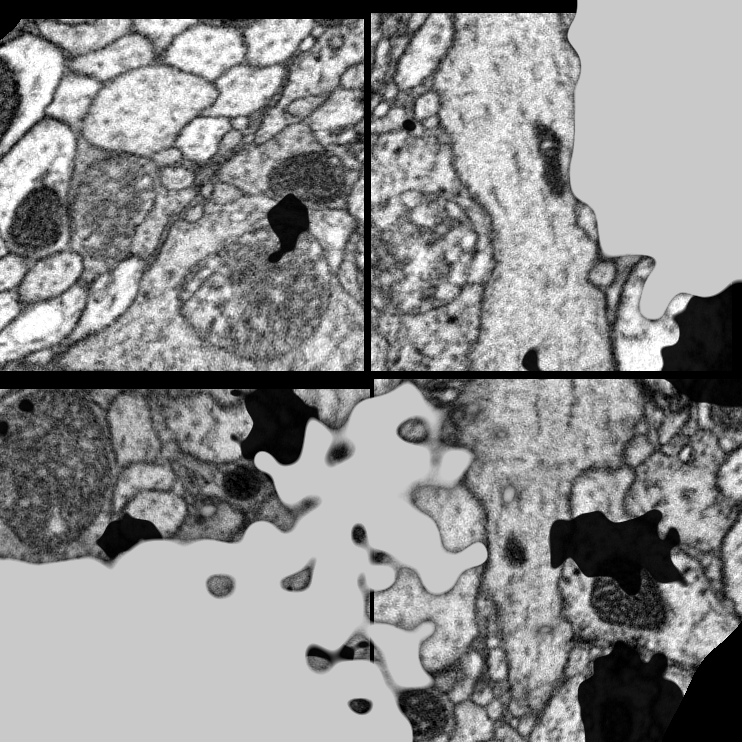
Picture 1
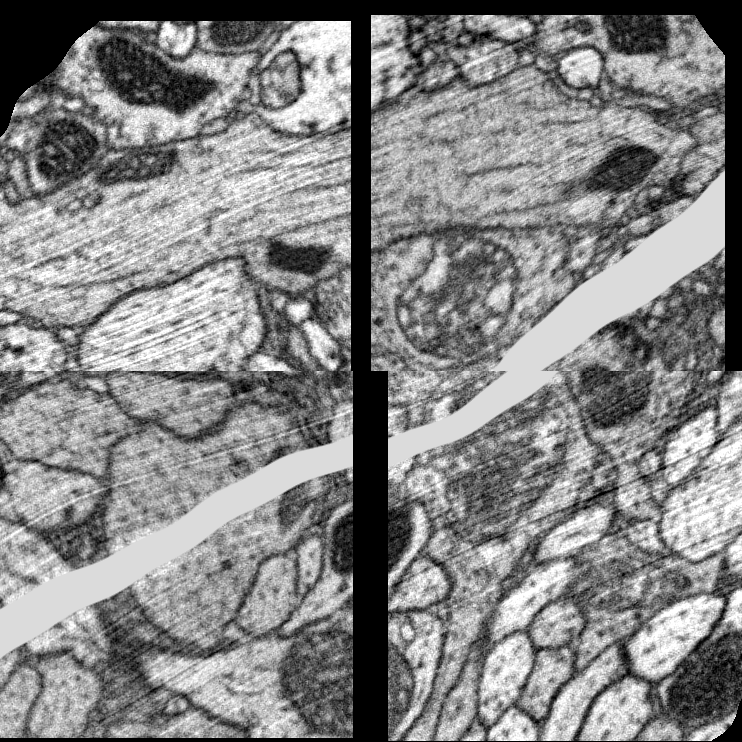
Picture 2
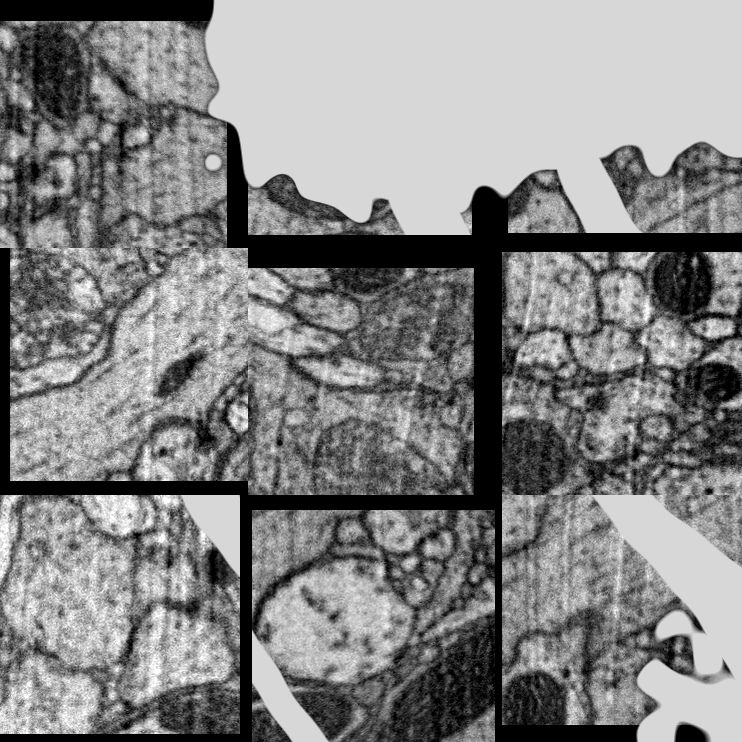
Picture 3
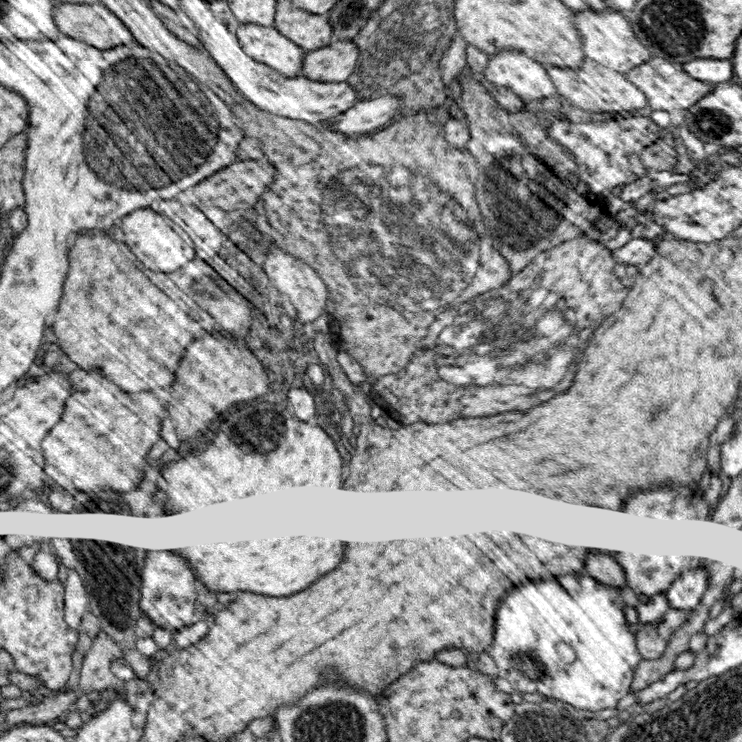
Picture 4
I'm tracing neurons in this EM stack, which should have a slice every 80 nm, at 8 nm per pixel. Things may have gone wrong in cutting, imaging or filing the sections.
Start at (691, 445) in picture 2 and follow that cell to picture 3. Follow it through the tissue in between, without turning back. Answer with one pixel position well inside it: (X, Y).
(551, 349)

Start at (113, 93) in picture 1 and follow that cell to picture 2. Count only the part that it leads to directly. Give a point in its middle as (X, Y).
(705, 512)

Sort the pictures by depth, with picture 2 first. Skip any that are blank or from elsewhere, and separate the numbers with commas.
2, 4, 3, 1

